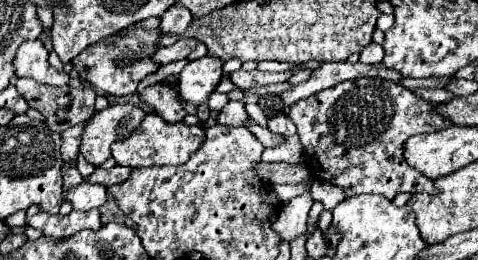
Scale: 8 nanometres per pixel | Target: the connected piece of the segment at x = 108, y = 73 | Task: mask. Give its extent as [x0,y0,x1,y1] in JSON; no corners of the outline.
[71,29,161,95]

